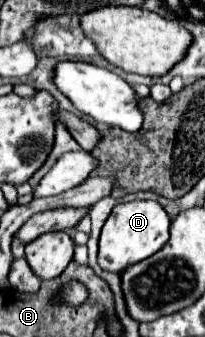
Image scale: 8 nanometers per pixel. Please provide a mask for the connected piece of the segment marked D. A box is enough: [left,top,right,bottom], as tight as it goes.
[97,200,171,274]

